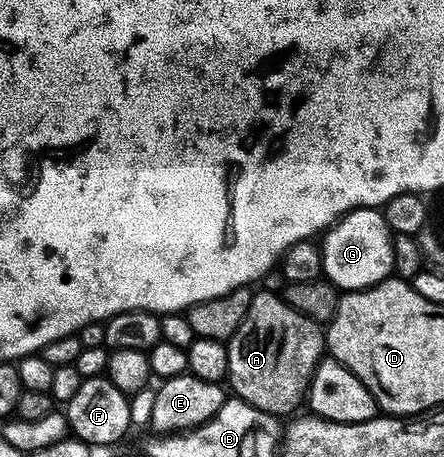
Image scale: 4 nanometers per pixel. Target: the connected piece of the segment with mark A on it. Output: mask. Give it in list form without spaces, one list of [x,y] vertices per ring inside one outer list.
[[[265,290],[253,293],[250,308],[246,308],[246,320],[238,324],[238,332],[229,338],[228,348],[228,376],[227,385],[232,385],[231,393],[241,402],[258,408],[264,414],[281,416],[291,415],[296,405],[305,401],[308,384],[312,381],[312,373],[316,370],[320,359],[326,354],[326,338],[321,327],[310,321],[306,316],[294,312],[284,303],[280,294],[271,294]]]

